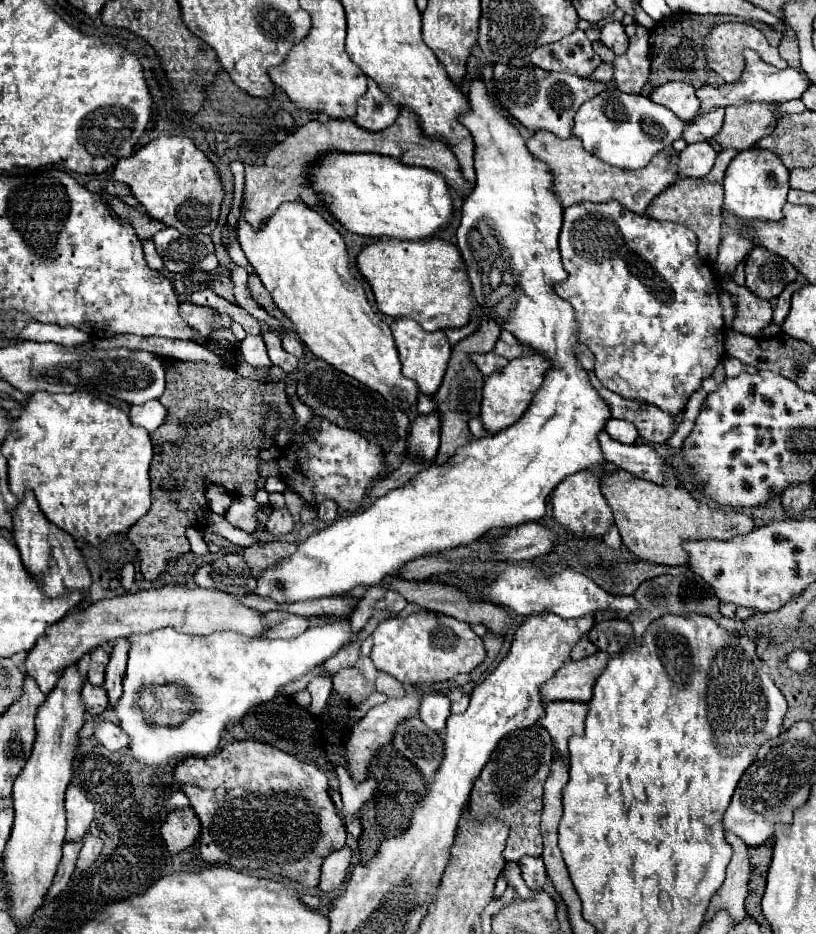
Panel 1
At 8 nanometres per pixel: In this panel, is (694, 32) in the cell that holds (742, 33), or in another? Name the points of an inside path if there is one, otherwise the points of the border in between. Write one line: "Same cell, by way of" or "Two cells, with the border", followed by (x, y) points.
Two cells, with the border (725, 83), (725, 80), (720, 75), (713, 73), (709, 69), (703, 47), (704, 38), (718, 24), (733, 21), (748, 22)

